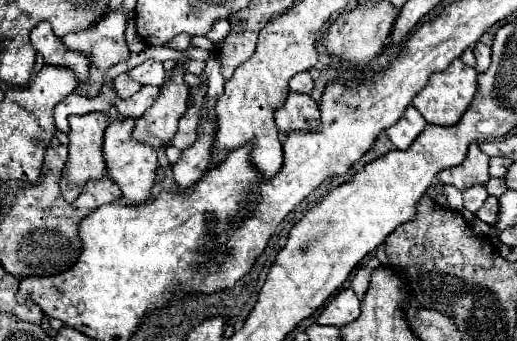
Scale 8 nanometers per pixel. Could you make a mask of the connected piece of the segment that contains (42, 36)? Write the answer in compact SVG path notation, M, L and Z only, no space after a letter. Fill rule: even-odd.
M41 21L31 29L31 43L37 49L39 55L43 55L47 65L59 65L59 67L71 67L75 69L81 83L89 79L89 61L83 57L83 53L75 53L73 49L67 49L59 37L55 37L51 25L47 21Z

